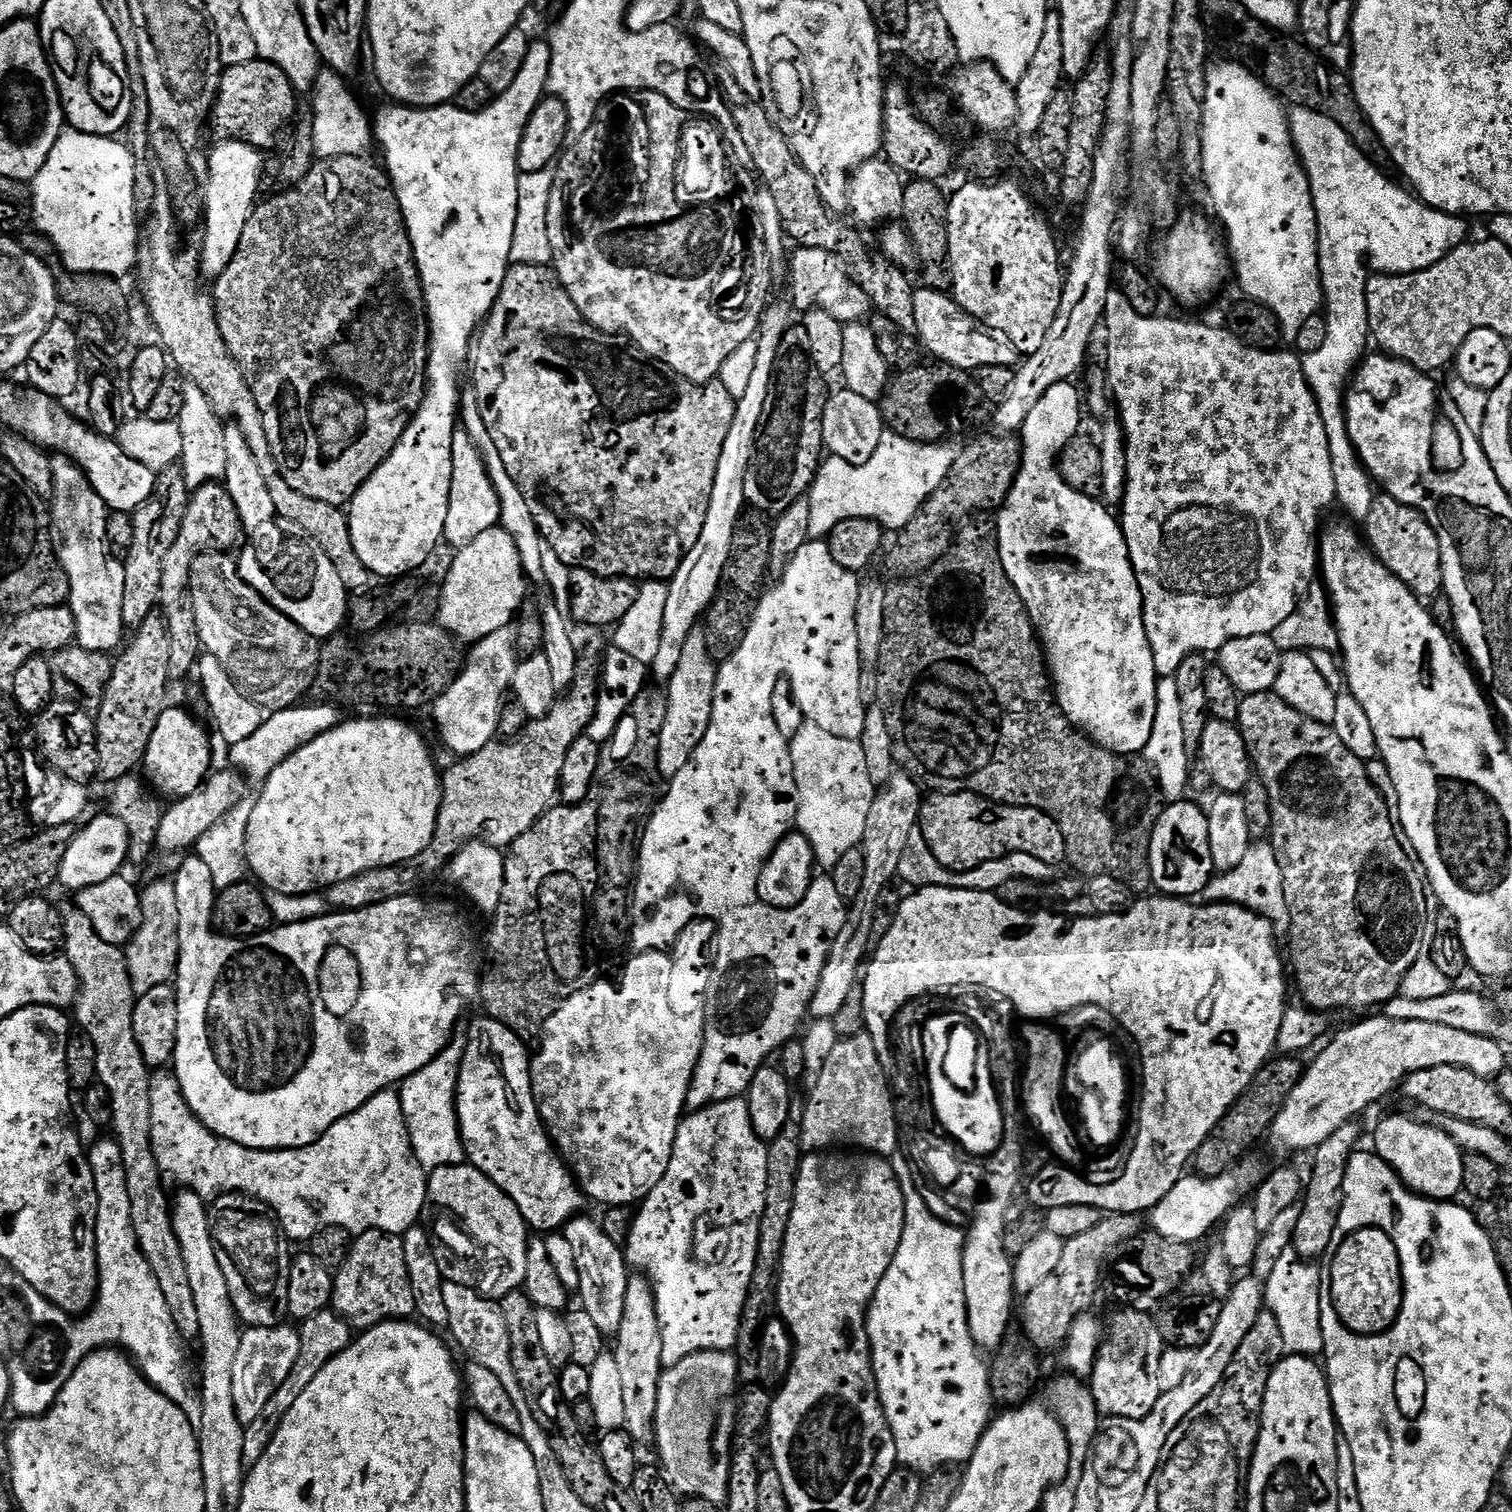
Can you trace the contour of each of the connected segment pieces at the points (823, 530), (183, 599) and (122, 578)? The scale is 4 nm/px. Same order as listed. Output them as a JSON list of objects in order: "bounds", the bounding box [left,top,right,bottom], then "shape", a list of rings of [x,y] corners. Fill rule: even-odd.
[{"bounds":[806,431,957,537],"shape":[[[885,431],[884,437],[878,442],[878,448],[864,464],[851,464],[837,456],[825,459],[816,474],[816,481],[812,483],[806,496],[810,506],[809,537],[827,537],[828,533],[834,530],[834,526],[838,526],[838,522],[842,522],[846,518],[877,520],[881,528],[885,530],[905,528],[910,522],[910,518],[914,518],[914,514],[918,514],[920,507],[928,501],[928,496],[934,494],[934,490],[938,490],[938,486],[950,472],[950,466],[956,461],[957,449],[951,448],[950,445],[951,443],[948,442],[919,444],[902,438],[896,432]]]},{"bounds":[158,483,242,682],"shape":[[[223,483],[203,484],[189,495],[186,514],[178,530],[178,538],[174,538],[174,546],[170,546],[166,562],[162,562],[162,586],[158,608],[164,617],[170,638],[169,681],[176,682],[187,672],[191,673],[202,655],[200,636],[196,632],[198,622],[194,614],[192,597],[188,595],[192,564],[203,552],[232,550],[239,542],[240,536],[242,537],[242,525],[238,518],[238,510],[234,506],[234,498],[230,498],[228,489]]]},{"bounds":[50,459,126,653],"shape":[[[53,459],[52,470],[50,531],[58,567],[68,579],[66,604],[74,614],[75,643],[86,650],[111,653],[112,648],[121,647],[126,636],[122,618],[122,594],[126,586],[126,574],[123,563],[113,555],[108,546],[106,522],[110,509],[102,502],[102,498],[98,498],[86,473],[71,460]]]}]

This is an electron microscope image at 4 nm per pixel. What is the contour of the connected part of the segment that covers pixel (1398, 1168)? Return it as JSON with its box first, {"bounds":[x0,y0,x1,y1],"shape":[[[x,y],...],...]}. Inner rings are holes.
{"bounds":[1374,1116,1465,1200],"shape":[[[1388,1116],[1376,1128],[1374,1151],[1400,1175],[1400,1180],[1413,1192],[1429,1200],[1457,1199],[1463,1189],[1463,1160],[1465,1153],[1450,1138],[1443,1127],[1423,1124],[1408,1116]]]}

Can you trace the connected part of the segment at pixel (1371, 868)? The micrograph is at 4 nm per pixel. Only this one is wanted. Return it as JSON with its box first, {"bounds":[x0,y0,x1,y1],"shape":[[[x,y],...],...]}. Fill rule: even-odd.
{"bounds":[1236,691,1429,1014],"shape":[[[1274,691],[1244,696],[1240,701],[1240,713],[1236,724],[1248,747],[1248,757],[1252,759],[1255,775],[1266,786],[1266,794],[1270,794],[1270,810],[1272,811],[1270,843],[1278,858],[1278,866],[1282,870],[1282,894],[1286,894],[1286,910],[1290,910],[1290,926],[1286,933],[1286,939],[1288,939],[1286,956],[1290,961],[1291,975],[1292,972],[1296,975],[1295,991],[1296,988],[1300,991],[1301,998],[1305,1000],[1301,1001],[1309,1009],[1321,1014],[1332,1014],[1335,1008],[1372,1008],[1375,1004],[1377,1006],[1387,1004],[1395,996],[1400,995],[1400,984],[1404,981],[1404,975],[1426,951],[1424,915],[1428,912],[1429,900],[1426,895],[1425,877],[1398,831],[1393,809],[1388,807],[1387,799],[1377,790],[1368,776],[1367,763],[1359,760],[1354,754],[1350,754],[1350,750],[1346,750],[1342,738],[1338,738],[1332,725],[1314,722],[1314,718],[1306,718],[1306,714],[1288,705]]]}

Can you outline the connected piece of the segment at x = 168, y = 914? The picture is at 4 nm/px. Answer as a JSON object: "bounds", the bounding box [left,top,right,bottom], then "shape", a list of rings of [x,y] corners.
{"bounds":[126,880,180,996],"shape":[[[156,880],[148,889],[140,892],[142,922],[134,938],[126,946],[128,973],[132,989],[137,996],[154,990],[154,986],[172,984],[176,975],[176,963],[180,953],[178,938],[178,898],[174,898],[172,880]]]}

